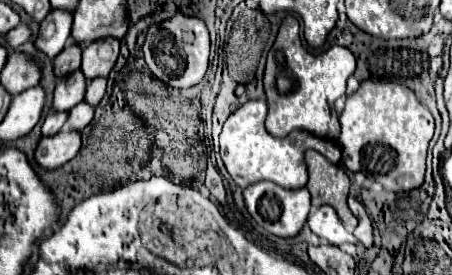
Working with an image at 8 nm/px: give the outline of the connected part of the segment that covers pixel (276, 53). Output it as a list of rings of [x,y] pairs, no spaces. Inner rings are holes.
[[[286,16],[280,24],[276,42],[268,52],[264,70],[264,90],[268,100],[266,130],[278,138],[292,130],[308,130],[316,136],[336,140],[340,136],[338,114],[334,110],[336,98],[346,92],[346,80],[354,74],[356,58],[344,46],[332,46],[320,56],[310,54],[298,38],[298,20]]]

